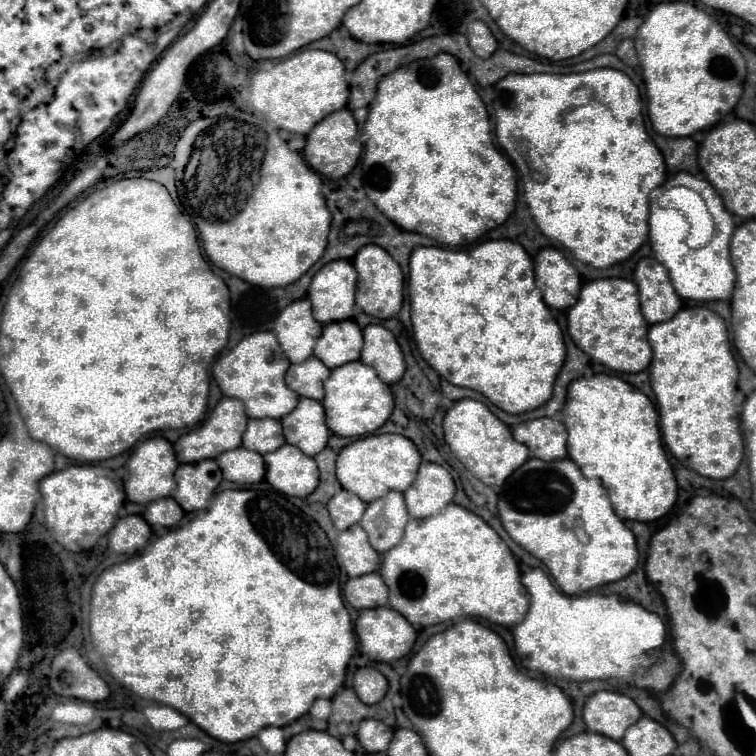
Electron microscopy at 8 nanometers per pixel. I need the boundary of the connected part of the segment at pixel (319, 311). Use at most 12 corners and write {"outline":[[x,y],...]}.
{"outline":[[322,266],[308,288],[320,324],[352,318],[356,270]]}

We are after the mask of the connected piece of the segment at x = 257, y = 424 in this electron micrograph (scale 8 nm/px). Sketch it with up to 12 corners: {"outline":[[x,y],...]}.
{"outline":[[248,420],[242,446],[266,454],[284,444],[280,420]]}

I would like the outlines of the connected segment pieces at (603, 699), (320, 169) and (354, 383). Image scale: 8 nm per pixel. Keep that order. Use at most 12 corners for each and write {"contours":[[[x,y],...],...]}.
{"contours":[[[608,690],[584,706],[586,730],[622,740],[642,710]],[[348,108],[306,136],[306,162],[336,181],[358,164],[363,146]],[[372,366],[332,370],[322,400],[336,436],[376,432],[394,398]]]}

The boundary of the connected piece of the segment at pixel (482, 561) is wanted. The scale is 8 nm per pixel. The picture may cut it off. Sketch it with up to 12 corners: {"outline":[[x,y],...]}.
{"outline":[[472,510],[410,518],[382,558],[412,625],[514,626],[528,592]]}

